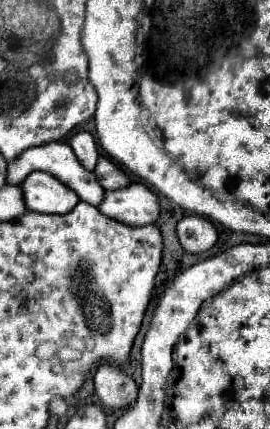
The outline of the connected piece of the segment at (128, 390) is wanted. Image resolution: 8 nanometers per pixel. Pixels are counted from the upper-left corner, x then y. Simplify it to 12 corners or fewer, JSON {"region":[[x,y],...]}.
{"region":[[101,363],[95,393],[111,409],[137,399],[137,383],[117,365]]}

